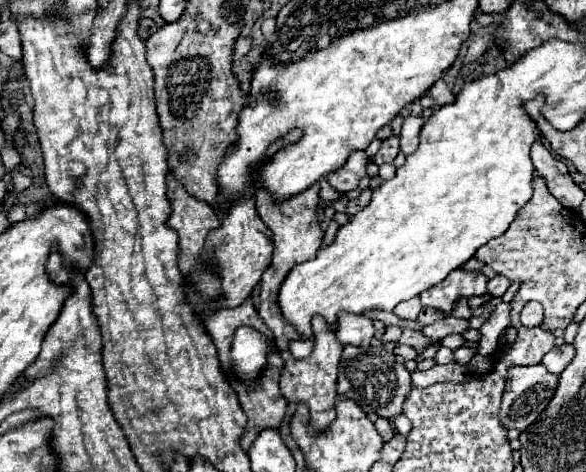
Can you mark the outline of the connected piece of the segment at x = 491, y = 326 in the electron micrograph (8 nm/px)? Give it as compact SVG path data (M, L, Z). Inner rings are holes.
M497 303L491 315L487 317L487 321L483 323L483 327L479 329L482 337L476 348L477 353L482 356L495 353L499 345L499 335L503 333L505 327L509 327L509 305Z

